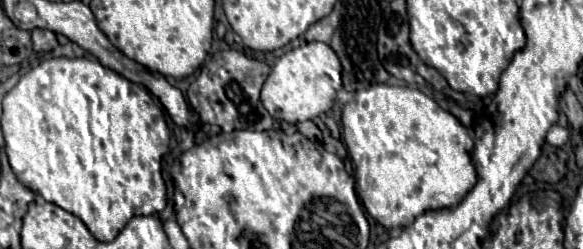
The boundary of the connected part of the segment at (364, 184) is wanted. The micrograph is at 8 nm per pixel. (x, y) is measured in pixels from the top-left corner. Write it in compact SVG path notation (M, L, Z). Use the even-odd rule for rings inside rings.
M373 84L357 90L343 106L343 142L353 160L355 190L367 212L385 228L409 226L427 210L457 206L477 182L471 162L473 138L467 128L433 98L411 86Z

